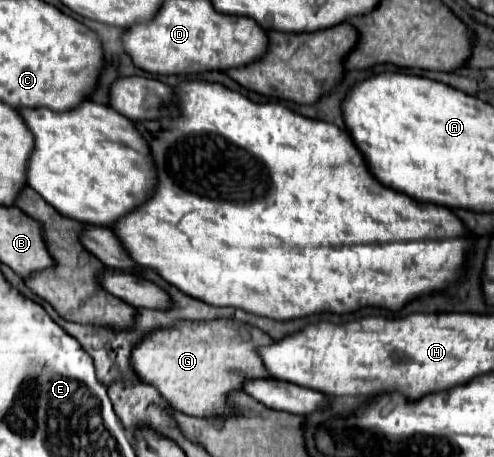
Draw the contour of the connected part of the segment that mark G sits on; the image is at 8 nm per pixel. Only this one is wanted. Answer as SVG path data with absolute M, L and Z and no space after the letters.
M240 321L180 323L174 329L158 331L140 341L132 353L132 369L144 383L154 385L176 411L212 417L214 413L226 413L226 393L242 391L242 385L250 379L272 377L258 353L260 347L272 343L272 337Z

